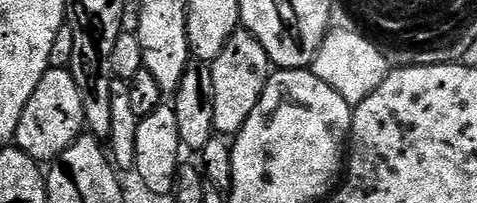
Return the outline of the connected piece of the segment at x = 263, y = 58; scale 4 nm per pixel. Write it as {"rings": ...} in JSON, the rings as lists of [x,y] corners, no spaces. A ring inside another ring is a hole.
{"rings":[[[240,29],[231,36],[229,43],[225,43],[225,51],[217,55],[217,59],[210,62],[213,75],[213,123],[216,134],[238,135],[245,127],[245,119],[253,115],[253,107],[261,99],[271,77],[273,66],[265,47],[246,29]]]}

